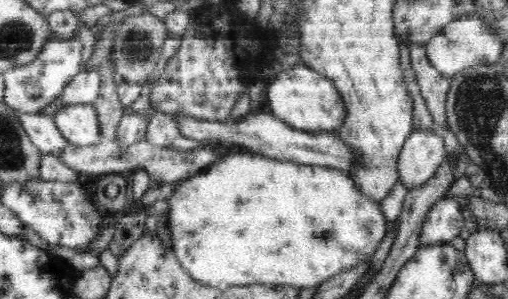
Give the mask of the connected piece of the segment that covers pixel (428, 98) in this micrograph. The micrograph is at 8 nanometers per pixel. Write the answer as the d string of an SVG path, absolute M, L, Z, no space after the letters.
M412 42L408 44L410 63L434 123L448 128L446 105L453 77L441 74L430 64L424 46L425 44L416 44L416 42L415 44Z

